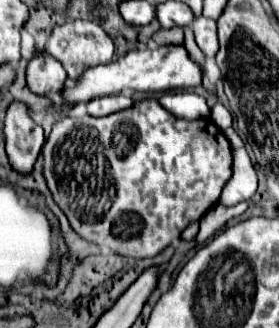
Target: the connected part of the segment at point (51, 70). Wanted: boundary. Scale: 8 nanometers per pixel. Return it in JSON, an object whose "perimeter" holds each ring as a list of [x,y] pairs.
{"perimeter":[[[34,51],[34,57],[26,67],[26,81],[32,93],[46,97],[60,91],[60,87],[64,87],[66,71],[50,55]]]}

